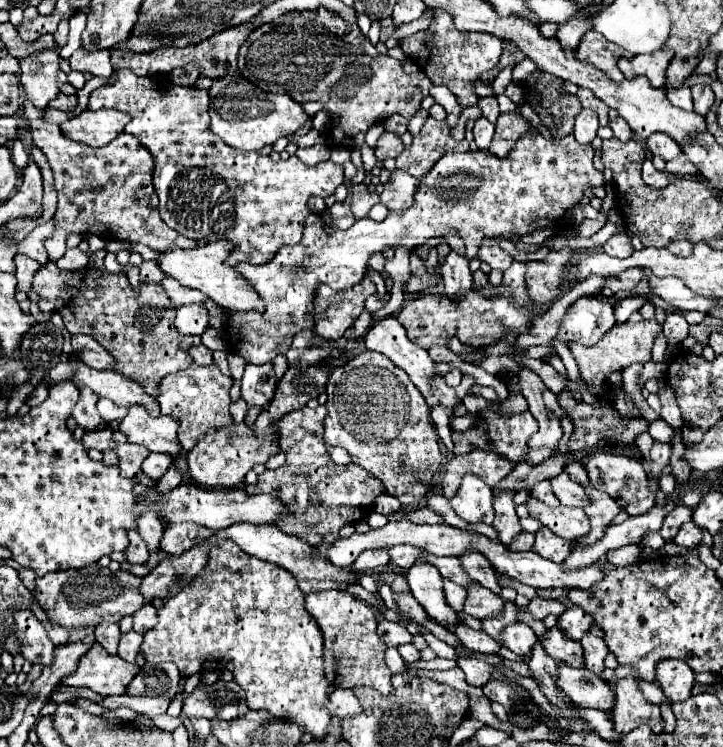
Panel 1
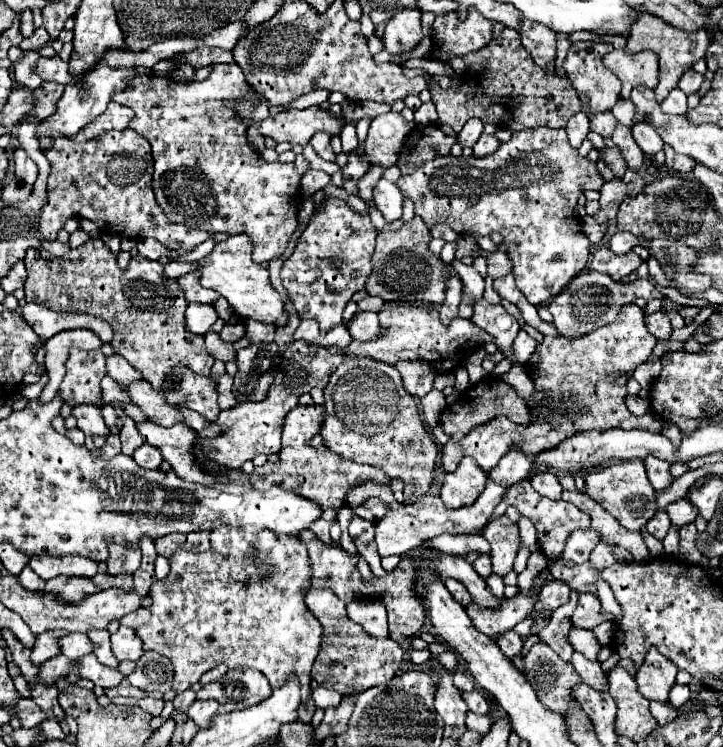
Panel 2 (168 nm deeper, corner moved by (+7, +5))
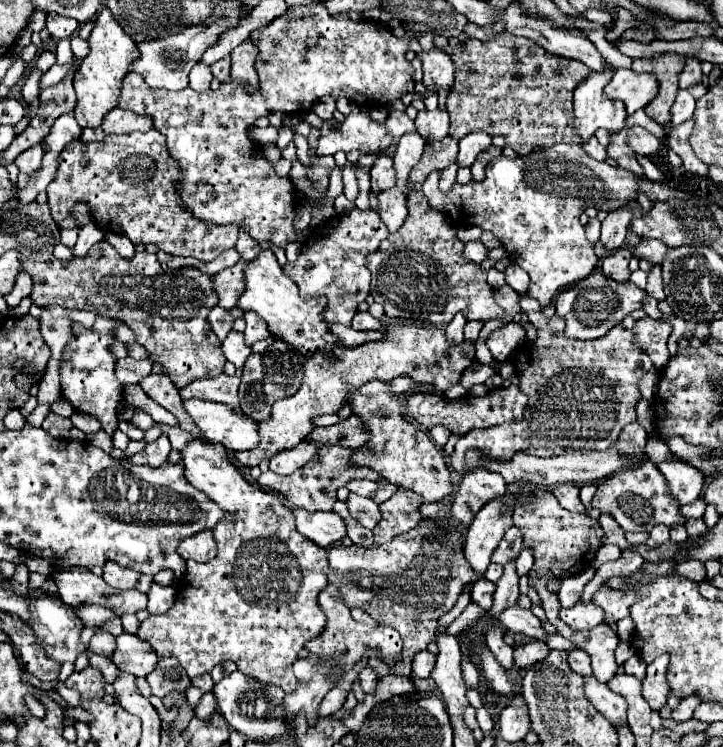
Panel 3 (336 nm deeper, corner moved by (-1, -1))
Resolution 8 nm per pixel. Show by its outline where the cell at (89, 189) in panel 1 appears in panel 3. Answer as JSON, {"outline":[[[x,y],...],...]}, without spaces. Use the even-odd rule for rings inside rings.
{"outline":[[[152,129],[148,133],[110,135],[92,145],[80,139],[74,145],[66,145],[58,159],[58,173],[46,193],[56,223],[68,217],[78,201],[86,201],[94,223],[104,233],[126,235],[134,245],[156,243],[170,255],[214,261],[222,251],[236,245],[240,229],[236,225],[206,225],[188,209],[182,209],[174,189],[180,179],[178,163],[170,159],[164,135]],[[90,149],[96,151],[92,157],[94,165],[90,165]]]}

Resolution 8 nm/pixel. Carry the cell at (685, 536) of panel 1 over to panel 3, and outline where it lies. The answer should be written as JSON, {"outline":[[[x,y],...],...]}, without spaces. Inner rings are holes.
{"outline":[[[702,497],[698,499],[698,501],[694,501],[694,503],[690,503],[690,505],[682,505],[680,507],[680,511],[682,511],[682,515],[686,517],[686,519],[698,519],[698,517],[702,517],[704,515],[704,509],[706,509],[706,501],[702,501]]]}

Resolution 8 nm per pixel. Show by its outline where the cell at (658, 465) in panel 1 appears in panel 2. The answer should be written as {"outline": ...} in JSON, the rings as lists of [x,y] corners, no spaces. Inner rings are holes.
{"outline":[[[646,457],[644,459],[644,465],[646,465],[646,473],[648,473],[648,479],[652,483],[652,487],[656,491],[664,491],[670,483],[672,483],[672,475],[670,475],[670,463],[666,461],[660,461],[658,457]]]}

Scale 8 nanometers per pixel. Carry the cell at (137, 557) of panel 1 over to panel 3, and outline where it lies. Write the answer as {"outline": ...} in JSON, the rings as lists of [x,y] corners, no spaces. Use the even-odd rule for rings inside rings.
{"outline":[[[106,561],[104,565],[104,575],[102,579],[116,589],[132,589],[138,581],[140,573],[130,569],[130,567],[120,567],[116,561]]]}

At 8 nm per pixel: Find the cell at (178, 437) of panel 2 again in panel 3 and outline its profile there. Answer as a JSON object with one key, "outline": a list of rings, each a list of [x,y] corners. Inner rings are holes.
{"outline":[[[194,439],[182,449],[182,461],[186,479],[200,491],[204,491],[222,511],[230,513],[232,519],[222,519],[214,527],[214,539],[218,543],[218,555],[208,563],[186,561],[186,575],[178,581],[178,595],[172,609],[164,615],[150,615],[140,623],[138,637],[146,639],[158,657],[176,657],[188,677],[210,673],[214,665],[222,661],[234,661],[236,667],[264,683],[278,685],[282,689],[296,689],[296,677],[292,665],[298,659],[298,651],[304,643],[318,637],[326,625],[326,615],[318,607],[318,593],[328,585],[326,549],[306,541],[294,529],[294,513],[278,499],[278,495],[262,491],[248,483],[240,471],[228,459],[228,451],[222,445],[202,443]]]}

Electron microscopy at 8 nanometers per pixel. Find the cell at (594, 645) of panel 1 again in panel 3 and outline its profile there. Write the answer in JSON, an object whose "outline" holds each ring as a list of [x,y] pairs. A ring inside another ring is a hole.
{"outline":[[[588,677],[586,679],[586,697],[616,727],[620,723],[626,723],[626,701],[620,695],[610,693],[608,685],[598,683],[594,677]]]}

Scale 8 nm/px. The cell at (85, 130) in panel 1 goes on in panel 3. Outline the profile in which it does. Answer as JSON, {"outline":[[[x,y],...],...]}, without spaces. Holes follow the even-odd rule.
{"outline":[[[114,107],[102,121],[100,127],[96,129],[84,129],[82,131],[82,141],[90,143],[90,141],[102,141],[108,135],[114,133],[130,133],[130,131],[140,131],[146,133],[152,129],[152,119],[148,115],[138,115],[134,111],[128,109],[120,109]]]}

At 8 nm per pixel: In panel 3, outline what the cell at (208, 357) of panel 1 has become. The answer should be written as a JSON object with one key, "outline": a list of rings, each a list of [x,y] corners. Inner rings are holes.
{"outline":[[[232,331],[224,341],[222,341],[222,353],[224,357],[234,363],[236,367],[244,367],[246,359],[252,353],[252,347],[244,343],[244,333],[236,333]]]}

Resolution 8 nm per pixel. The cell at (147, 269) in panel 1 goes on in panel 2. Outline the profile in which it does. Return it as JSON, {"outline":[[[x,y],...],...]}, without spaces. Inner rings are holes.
{"outline":[[[170,261],[170,263],[166,263],[164,265],[164,273],[166,273],[166,277],[180,277],[180,275],[186,275],[186,273],[190,273],[192,271],[192,267],[190,267],[190,263],[178,263],[178,261]]]}

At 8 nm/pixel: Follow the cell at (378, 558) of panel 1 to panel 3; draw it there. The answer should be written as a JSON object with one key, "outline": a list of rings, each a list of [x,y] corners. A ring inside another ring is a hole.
{"outline":[[[350,481],[346,487],[358,495],[372,495],[380,485],[376,485],[376,481]]]}

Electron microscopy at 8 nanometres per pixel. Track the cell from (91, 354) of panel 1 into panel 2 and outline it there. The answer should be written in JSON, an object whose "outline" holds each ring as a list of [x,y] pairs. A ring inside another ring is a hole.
{"outline":[[[116,353],[106,359],[106,371],[108,371],[108,375],[110,375],[114,381],[118,381],[118,383],[122,383],[122,385],[128,385],[128,383],[132,383],[132,381],[136,381],[136,379],[142,379],[142,377],[138,375],[138,371],[136,371],[122,355],[116,355]]]}

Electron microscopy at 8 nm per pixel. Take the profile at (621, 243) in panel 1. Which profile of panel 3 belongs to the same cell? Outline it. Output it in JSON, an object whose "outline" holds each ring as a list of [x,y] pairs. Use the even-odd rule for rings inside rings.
{"outline":[[[648,239],[648,241],[642,241],[638,247],[634,247],[634,257],[638,259],[646,259],[650,263],[660,263],[664,259],[664,255],[668,253],[668,245],[664,245],[662,241],[658,239]]]}

